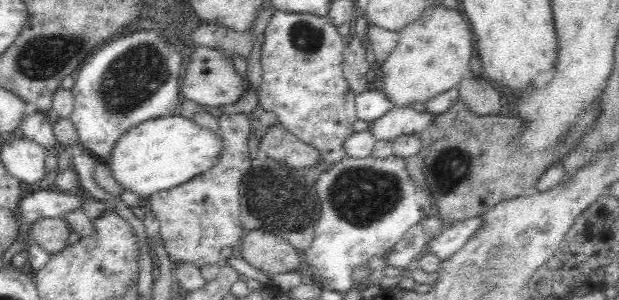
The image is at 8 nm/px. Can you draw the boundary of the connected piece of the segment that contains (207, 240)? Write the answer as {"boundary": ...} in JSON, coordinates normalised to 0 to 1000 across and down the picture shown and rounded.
{"boundary":[[[359,377],[351,390],[359,510],[336,570],[304,597],[296,617],[249,643],[236,667],[237,693],[244,693],[258,737],[257,807],[283,897],[294,877],[321,897],[347,883],[357,860],[359,830],[373,823],[381,837],[397,783],[389,743],[386,633],[391,583],[404,563],[405,547],[399,470],[409,427],[399,380]]]}

